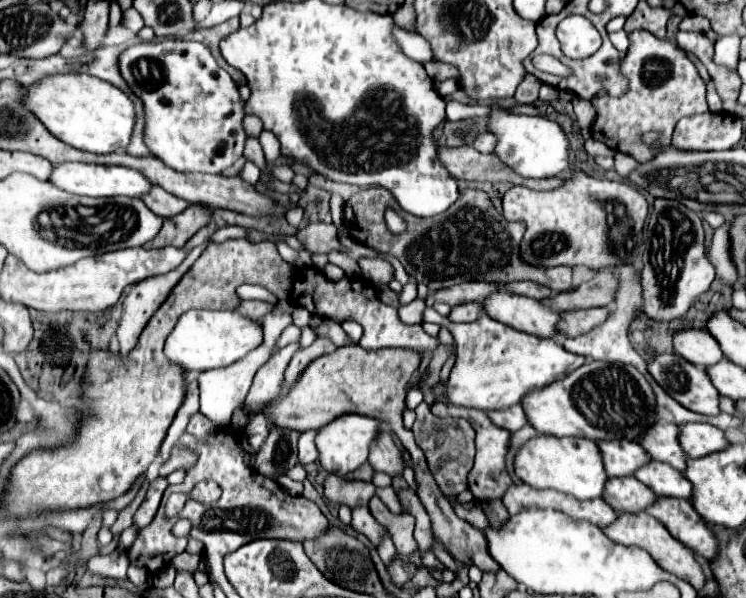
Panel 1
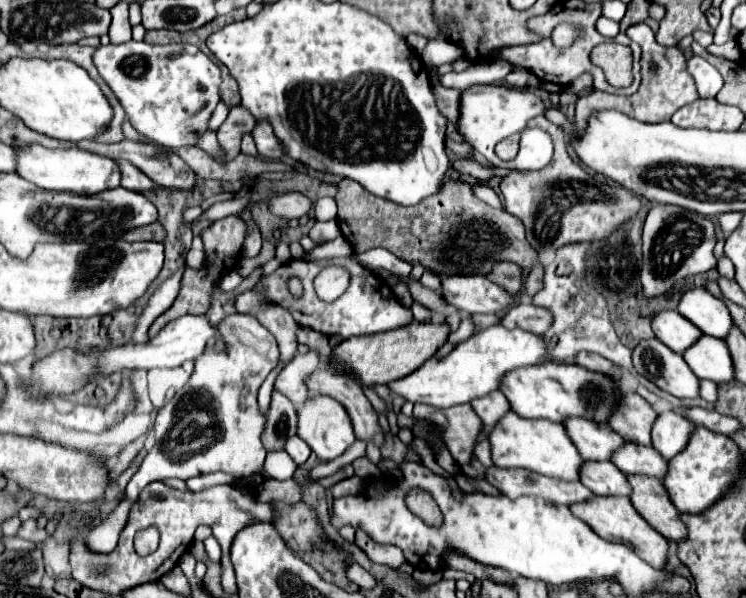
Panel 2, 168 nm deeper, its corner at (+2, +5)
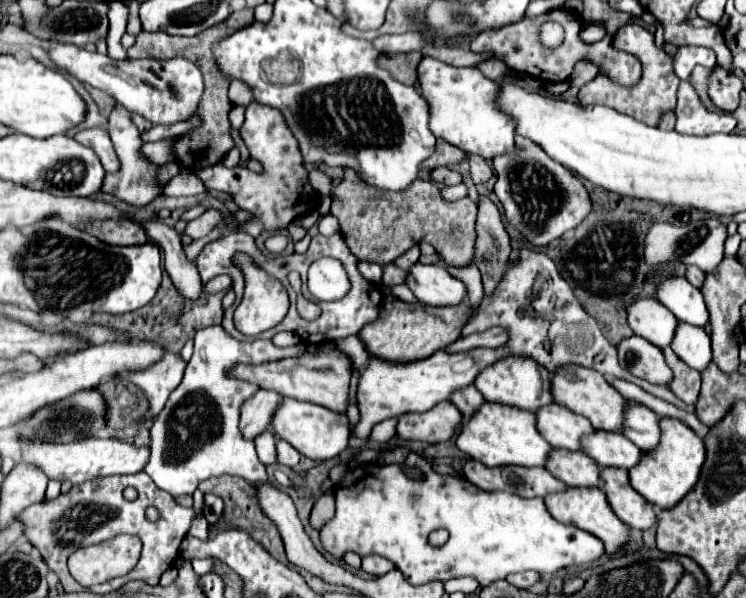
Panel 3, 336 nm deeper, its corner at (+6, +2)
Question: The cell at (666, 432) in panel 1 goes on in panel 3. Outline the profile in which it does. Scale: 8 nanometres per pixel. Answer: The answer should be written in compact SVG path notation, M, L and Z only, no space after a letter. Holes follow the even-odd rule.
M565 363L565 365L557 367L555 373L549 375L549 381L551 381L551 395L553 395L555 403L561 403L561 405L569 407L571 411L587 417L595 429L621 433L625 399L621 397L621 393L615 387L611 387L605 381L605 377L601 373L587 369L587 367L579 367L575 363Z

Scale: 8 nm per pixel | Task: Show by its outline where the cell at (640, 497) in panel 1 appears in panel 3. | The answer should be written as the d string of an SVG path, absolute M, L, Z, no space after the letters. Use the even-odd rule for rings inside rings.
M553 449L547 455L545 467L569 487L601 487L597 463L593 463L583 451Z

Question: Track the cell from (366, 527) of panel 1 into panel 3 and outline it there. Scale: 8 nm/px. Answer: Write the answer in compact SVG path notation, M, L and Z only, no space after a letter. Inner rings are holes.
M369 555L369 557L363 557L363 567L361 569L375 575L375 577L381 577L381 575L385 575L393 569L393 563L389 563L385 557Z

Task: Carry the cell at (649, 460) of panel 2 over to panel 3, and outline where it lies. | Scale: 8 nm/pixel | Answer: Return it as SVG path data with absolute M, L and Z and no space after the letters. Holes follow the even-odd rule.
M593 431L581 437L581 449L599 467L633 467L641 459L641 449L625 439L623 433L613 431Z

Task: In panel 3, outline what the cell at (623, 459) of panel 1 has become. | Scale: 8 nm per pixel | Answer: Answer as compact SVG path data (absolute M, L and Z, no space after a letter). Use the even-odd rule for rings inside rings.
M557 403L539 407L535 413L535 419L537 419L537 431L545 437L545 441L551 447L561 447L569 451L579 451L581 435L595 431L589 419Z

